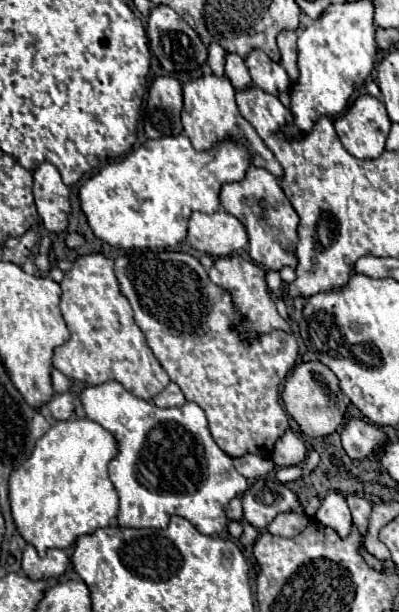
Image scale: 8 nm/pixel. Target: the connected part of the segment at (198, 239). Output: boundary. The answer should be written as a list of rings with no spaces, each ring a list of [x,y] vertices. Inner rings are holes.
[[[228,211],[194,213],[188,223],[188,241],[194,249],[212,257],[232,255],[248,245],[244,225]]]

